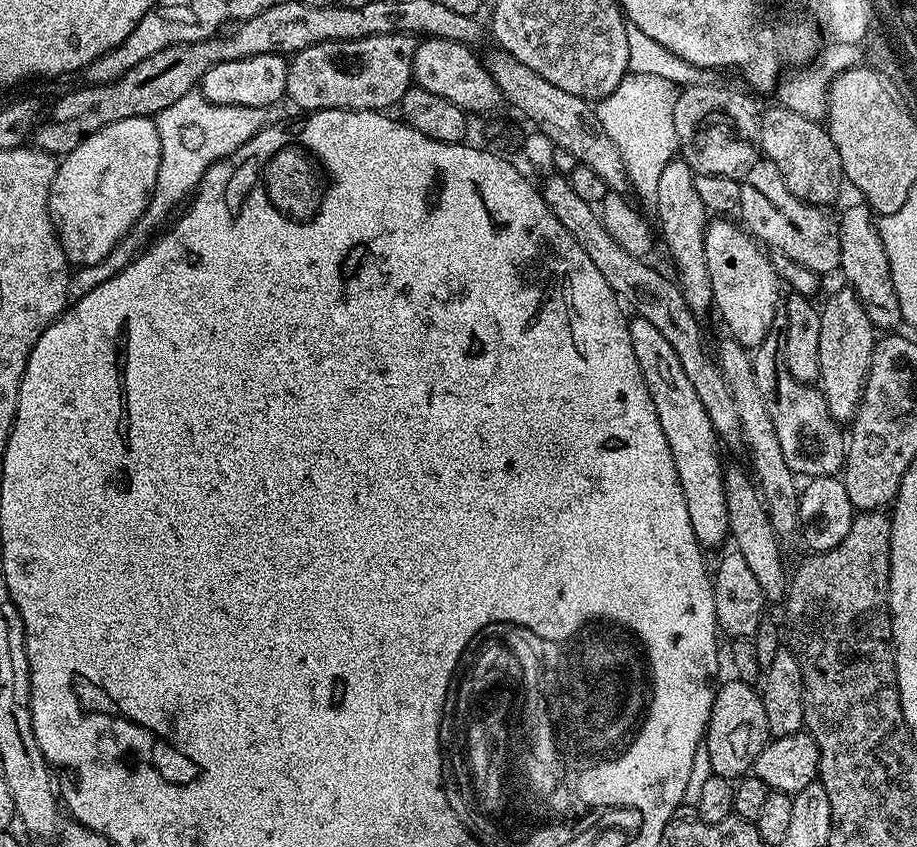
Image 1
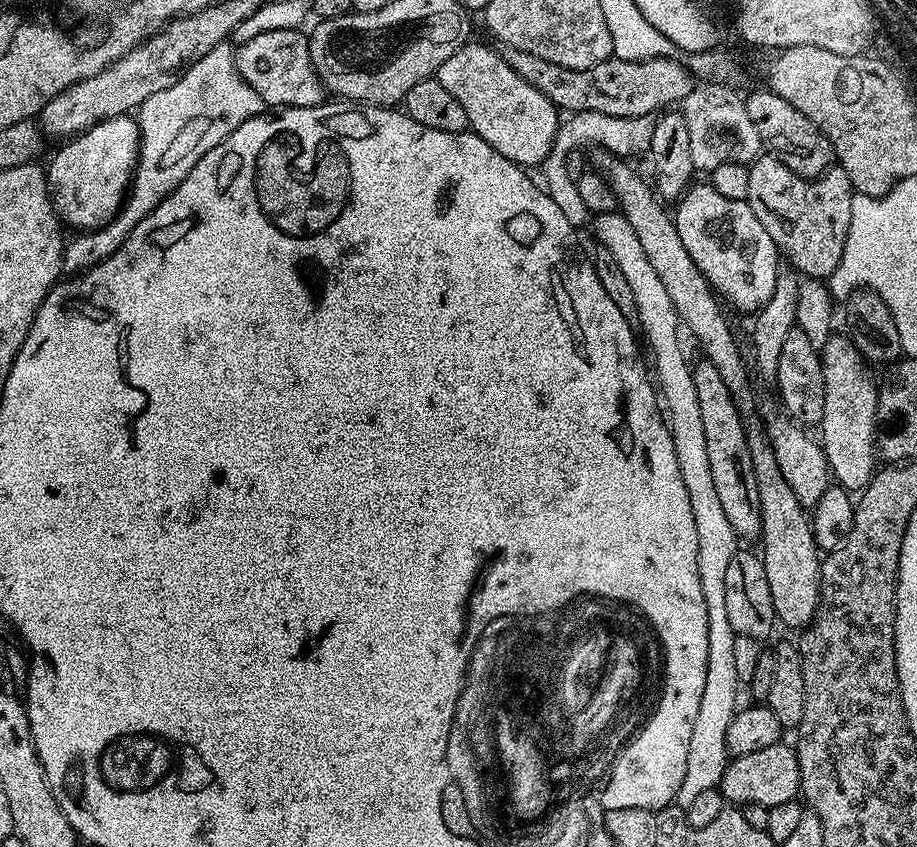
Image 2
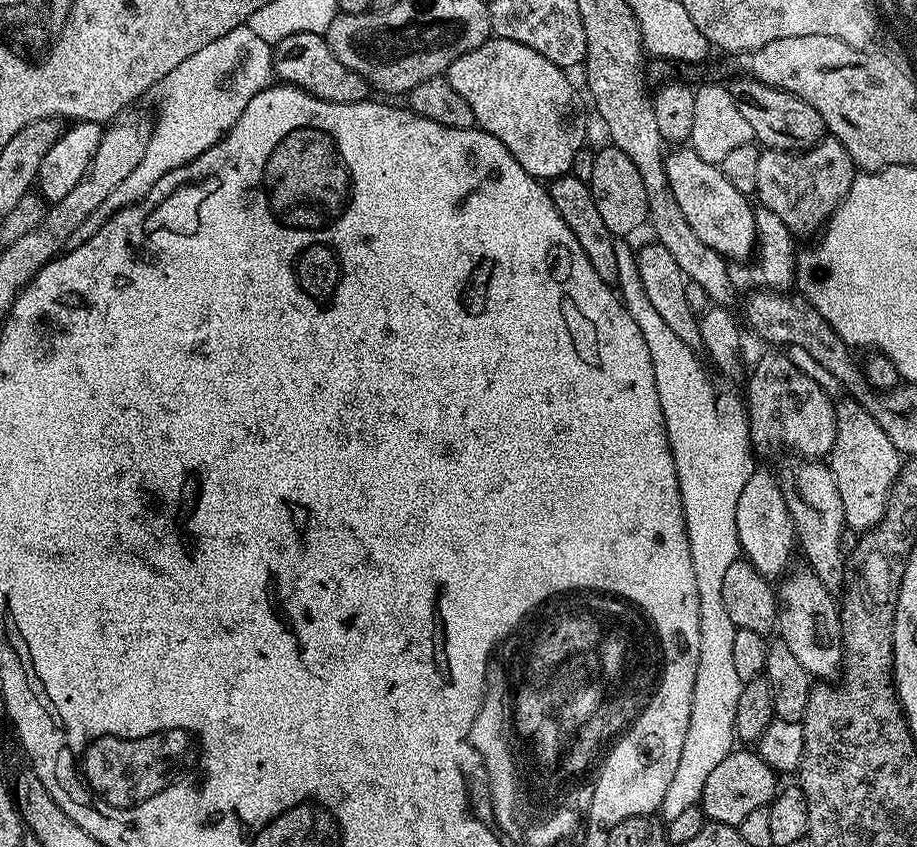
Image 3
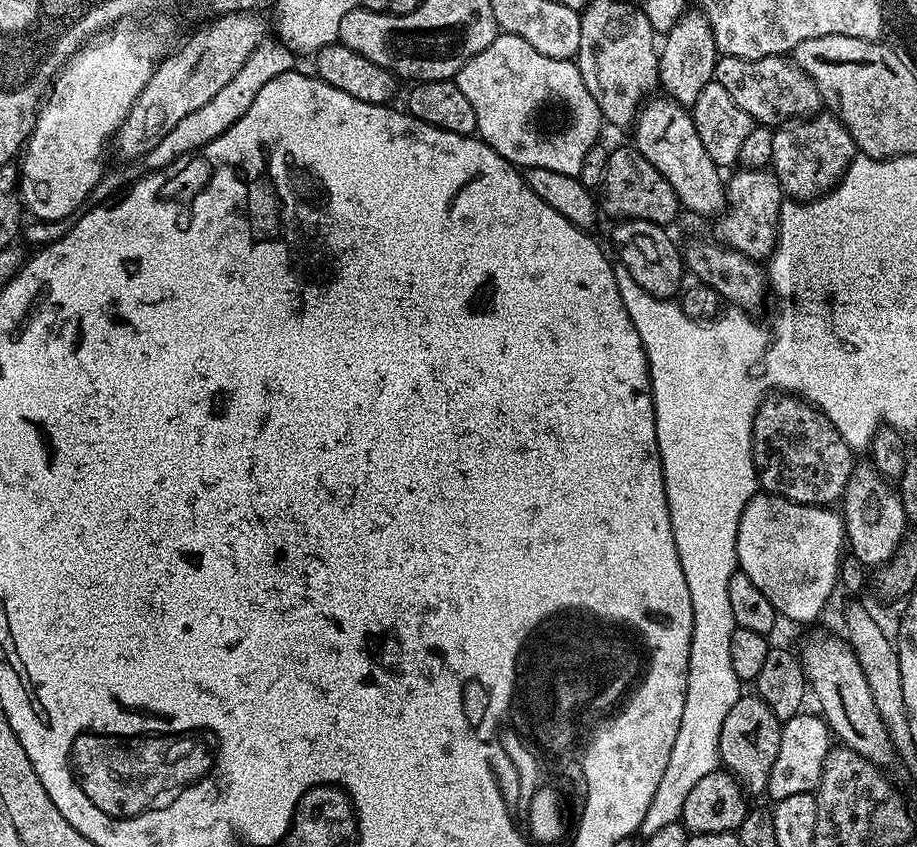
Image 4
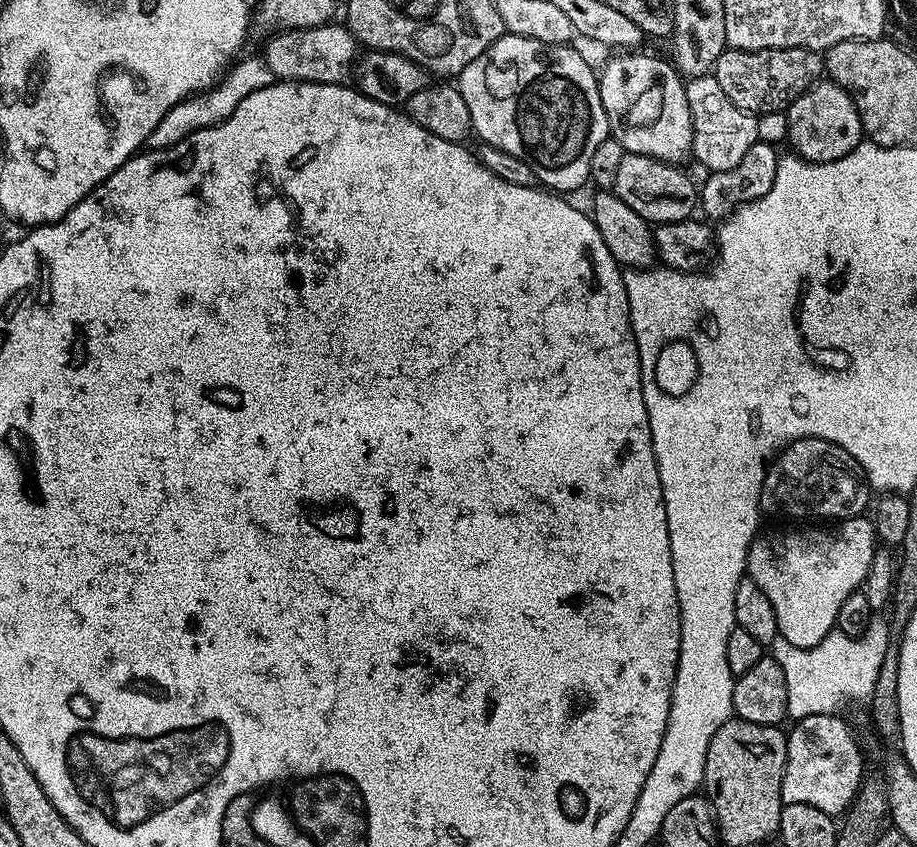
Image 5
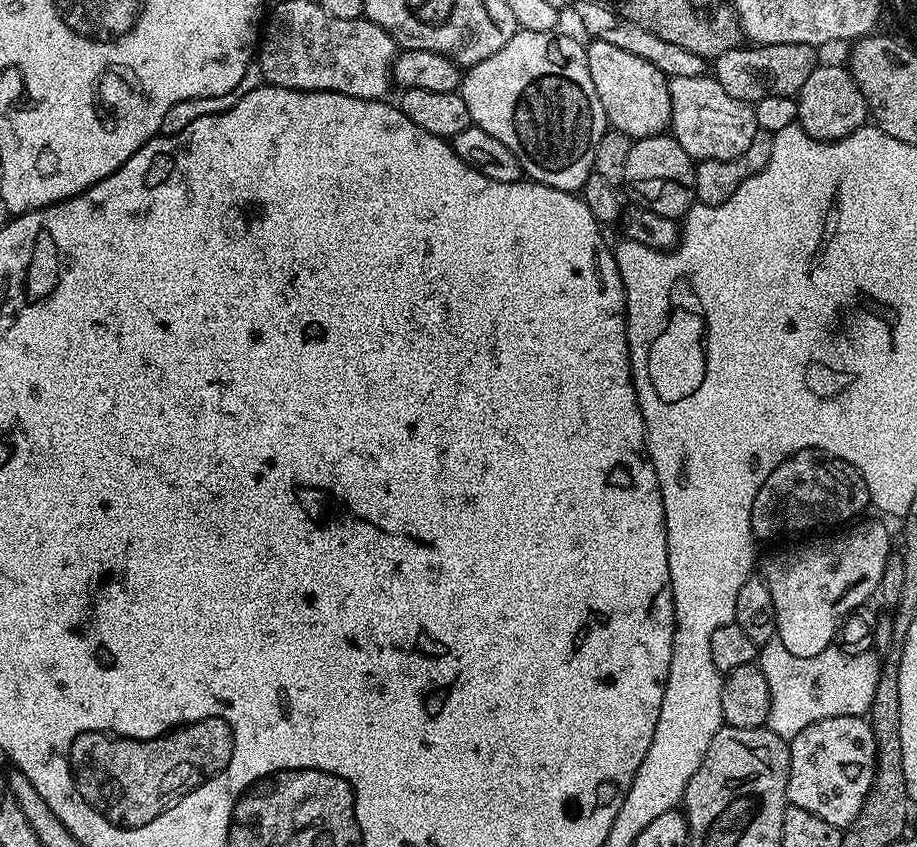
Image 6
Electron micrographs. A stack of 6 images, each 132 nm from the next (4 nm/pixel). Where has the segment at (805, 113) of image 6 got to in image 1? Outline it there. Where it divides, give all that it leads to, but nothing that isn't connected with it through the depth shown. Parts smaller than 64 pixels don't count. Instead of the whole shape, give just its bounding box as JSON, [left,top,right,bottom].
[739,158,842,274]

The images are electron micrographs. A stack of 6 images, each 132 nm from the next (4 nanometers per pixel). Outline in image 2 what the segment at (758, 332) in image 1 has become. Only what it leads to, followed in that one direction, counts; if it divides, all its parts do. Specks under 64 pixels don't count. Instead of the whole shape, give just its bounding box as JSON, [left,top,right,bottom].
[674,182,782,314]

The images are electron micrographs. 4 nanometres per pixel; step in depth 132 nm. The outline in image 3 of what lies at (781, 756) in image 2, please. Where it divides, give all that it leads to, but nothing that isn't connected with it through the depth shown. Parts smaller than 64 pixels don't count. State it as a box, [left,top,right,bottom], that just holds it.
[699,750,778,826]

